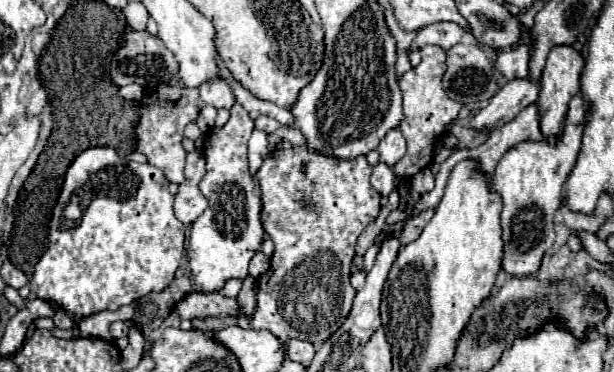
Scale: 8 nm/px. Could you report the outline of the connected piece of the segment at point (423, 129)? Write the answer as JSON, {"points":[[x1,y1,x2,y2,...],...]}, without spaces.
{"points":[[424,46,420,54,422,54,422,62,410,68,408,72,404,72,400,78,400,88,404,96,404,116,406,116,404,122,400,124,400,132,408,142,408,150,402,156,402,160,394,166,394,172,406,178,412,178,416,172,420,172,424,166,432,162,436,140,446,132,446,124,458,118,458,112,462,108,462,104,450,100,442,88,446,52,440,46]]}

